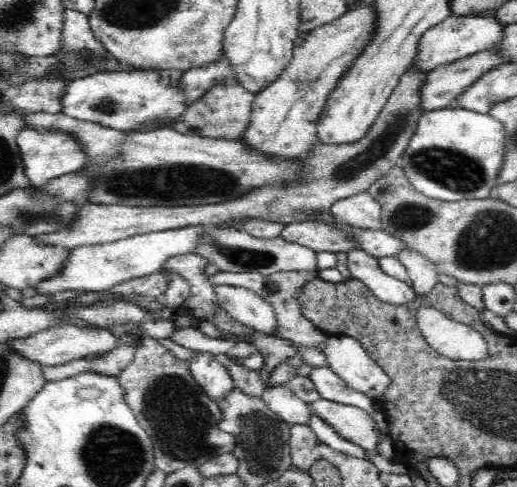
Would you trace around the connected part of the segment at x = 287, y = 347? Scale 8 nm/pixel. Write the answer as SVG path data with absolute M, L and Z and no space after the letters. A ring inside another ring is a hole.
M255 332L249 335L253 346L257 347L259 352L264 356L265 362L261 367L261 382L268 386L270 382L270 374L278 364L285 362L287 358L298 356L299 352L295 350L294 343L283 338L276 338L276 336L265 335Z

